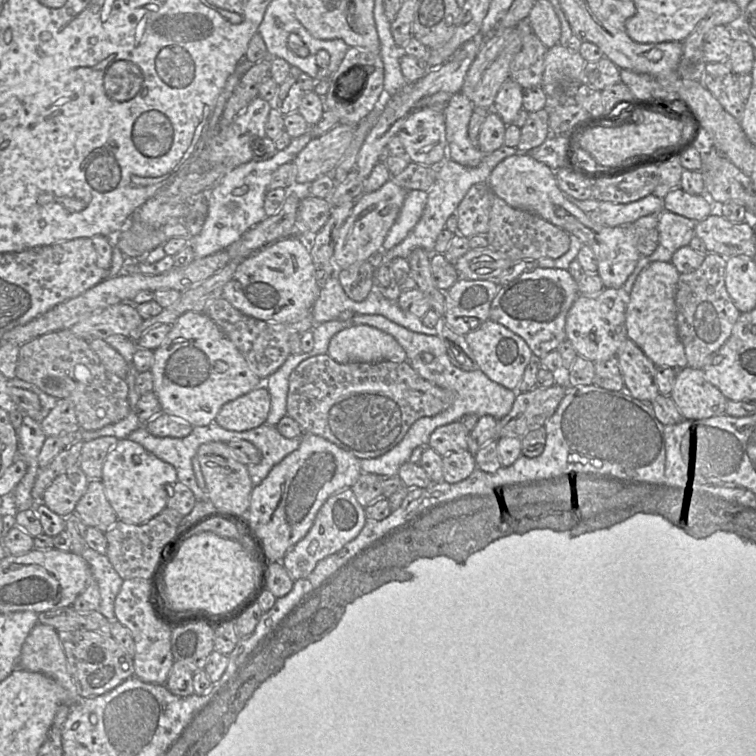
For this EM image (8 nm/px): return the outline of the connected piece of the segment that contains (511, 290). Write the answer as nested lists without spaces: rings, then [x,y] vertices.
[[[536,267],[523,272],[509,284],[499,286],[490,306],[489,319],[520,336],[534,358],[539,359],[566,340],[567,313],[578,296],[576,282],[567,270]]]

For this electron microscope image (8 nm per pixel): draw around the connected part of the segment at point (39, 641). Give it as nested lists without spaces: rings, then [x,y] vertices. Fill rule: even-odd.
[[[37,623],[34,626],[22,646],[17,668],[51,677],[72,696],[72,704],[86,699],[77,696],[58,631],[50,625]]]

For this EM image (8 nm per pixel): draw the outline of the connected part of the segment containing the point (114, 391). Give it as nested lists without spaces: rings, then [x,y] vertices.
[[[69,329],[57,330],[39,336],[20,346],[16,377],[34,384],[46,394],[56,399],[70,400],[80,429],[87,431],[99,430],[107,425],[117,423],[130,412],[127,383],[108,371],[98,355],[90,348],[89,343],[73,334]]]

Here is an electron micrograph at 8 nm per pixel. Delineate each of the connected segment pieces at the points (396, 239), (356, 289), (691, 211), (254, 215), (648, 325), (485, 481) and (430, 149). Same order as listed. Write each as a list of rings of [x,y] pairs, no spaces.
[[[422,190],[407,191],[402,208],[382,244],[382,250],[390,250],[411,232],[422,215],[427,195],[427,192]]]
[[[366,260],[356,262],[338,273],[339,282],[346,295],[357,302],[363,301],[371,291],[375,268]]]
[[[681,187],[670,190],[663,198],[663,208],[696,222],[715,212],[714,203],[704,194],[691,195]]]
[[[310,132],[292,138],[290,144],[264,161],[251,160],[230,170],[224,178],[209,191],[209,209],[201,232],[188,243],[192,246],[195,259],[204,258],[227,249],[247,230],[266,217],[264,198],[273,172],[285,163],[292,162],[299,152],[313,139]]]
[[[654,261],[637,276],[625,312],[627,336],[656,367],[682,369],[687,366],[684,346],[676,326],[675,295],[680,273],[671,262]]]
[[[595,384],[568,387],[556,411],[543,427],[547,438],[545,448],[539,456],[528,458],[522,454],[513,464],[501,466],[494,473],[484,472],[476,465],[473,472],[460,482],[449,484],[440,481],[431,483],[426,488],[409,489],[401,505],[388,517],[379,521],[367,518],[357,537],[337,552],[320,560],[306,578],[313,586],[317,586],[326,576],[390,529],[403,526],[423,510],[464,495],[489,494],[502,485],[548,479],[568,473],[612,475],[656,484],[663,475],[664,425],[656,418],[650,402],[634,398],[626,389],[613,391]]]
[[[424,107],[413,111],[400,127],[397,136],[411,162],[438,166],[447,158],[443,110]]]

